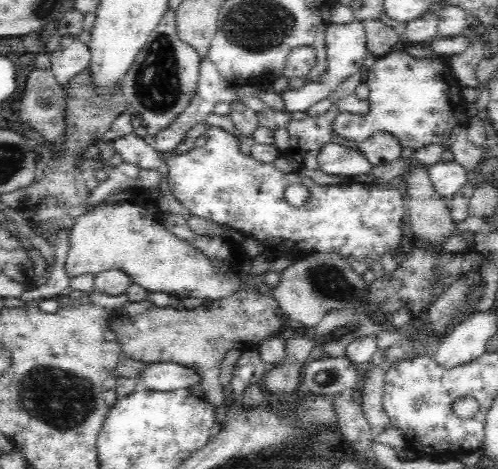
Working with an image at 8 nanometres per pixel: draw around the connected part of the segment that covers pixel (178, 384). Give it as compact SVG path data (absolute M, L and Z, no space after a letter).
M169 362L146 365L136 379L140 388L160 392L201 386L200 375L193 368Z

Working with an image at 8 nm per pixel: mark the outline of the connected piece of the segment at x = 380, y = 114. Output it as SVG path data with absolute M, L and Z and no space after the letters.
M396 47L392 53L386 53L376 59L375 63L364 70L363 80L369 88L369 111L360 115L360 120L346 120L336 117L333 120L333 131L346 141L366 140L375 132L390 132L403 148L418 150L430 144L447 144L452 151L454 161L465 168L466 172L472 170L482 160L482 148L476 147L468 139L468 103L462 97L463 86L456 80L450 70L448 60L440 57L410 56Z

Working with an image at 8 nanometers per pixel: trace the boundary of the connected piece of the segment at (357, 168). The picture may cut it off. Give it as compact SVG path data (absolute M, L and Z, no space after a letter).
M326 142L318 150L318 168L334 176L358 176L368 174L373 166L366 157L345 144Z

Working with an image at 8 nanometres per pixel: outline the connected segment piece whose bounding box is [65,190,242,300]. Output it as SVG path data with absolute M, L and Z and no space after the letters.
M114 191L94 210L82 214L74 224L69 235L69 250L65 261L65 270L70 279L80 274L98 275L99 273L118 269L124 272L130 281L150 292L166 292L180 298L197 297L218 300L234 294L240 287L242 277L233 272L217 270L213 263L198 248L191 246L186 240L177 238L163 224L150 218L144 206L134 204L134 200L126 200L122 191Z

